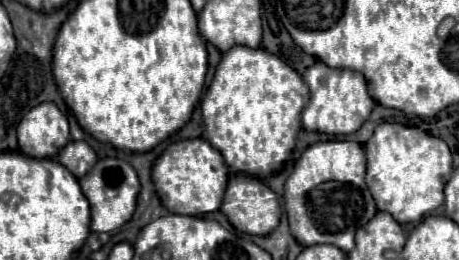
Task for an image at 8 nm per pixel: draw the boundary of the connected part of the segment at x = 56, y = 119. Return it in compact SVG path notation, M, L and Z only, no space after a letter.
M41 102L21 118L17 138L23 154L57 158L59 148L69 142L69 122L55 102Z

